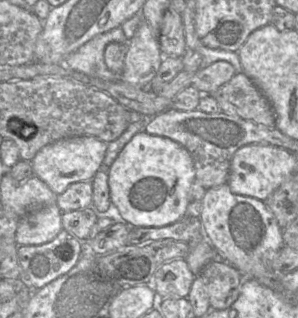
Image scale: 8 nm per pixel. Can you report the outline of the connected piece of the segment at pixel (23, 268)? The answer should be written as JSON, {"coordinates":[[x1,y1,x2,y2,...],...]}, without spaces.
{"coordinates":[[64,229,48,243,18,246,19,278,25,287,37,291,70,271,82,253,81,241]]}

